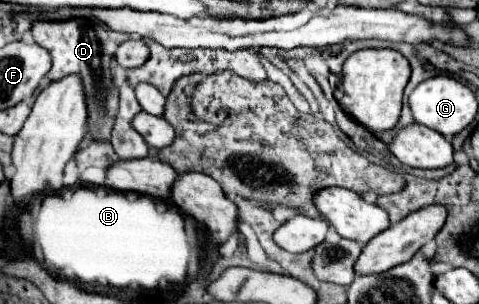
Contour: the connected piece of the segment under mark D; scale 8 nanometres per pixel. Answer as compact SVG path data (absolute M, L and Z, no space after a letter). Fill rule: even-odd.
M72 18L62 22L52 20L36 20L32 24L34 40L44 46L52 56L52 70L48 72L48 80L60 80L68 74L80 74L86 84L88 96L88 130L96 140L108 140L110 130L114 126L114 118L118 112L118 88L112 84L110 78L110 38L106 26L92 18Z

